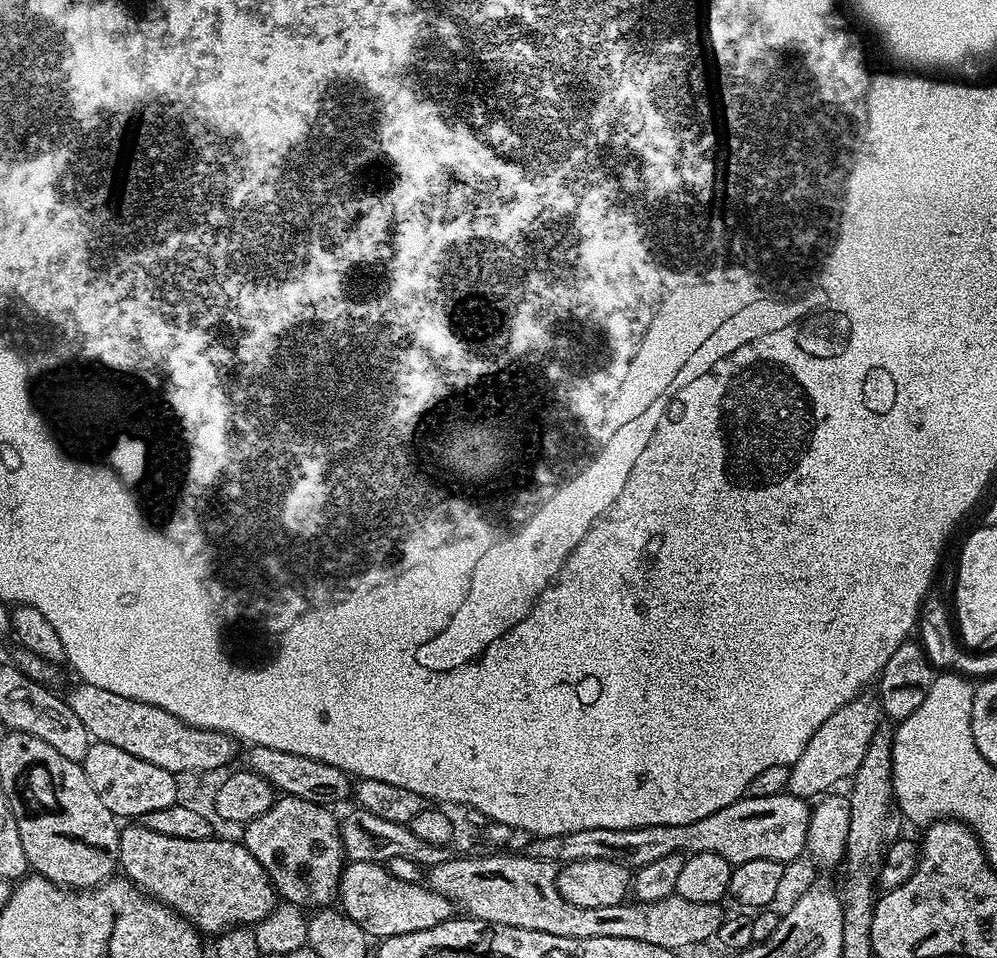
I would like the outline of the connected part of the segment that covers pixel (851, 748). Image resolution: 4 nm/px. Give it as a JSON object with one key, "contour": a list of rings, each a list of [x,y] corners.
{"contour":[[[870,690],[861,692],[846,706],[839,707],[814,732],[814,737],[810,738],[803,753],[791,765],[786,785],[789,795],[810,800],[831,791],[831,787],[838,782],[853,777],[864,759],[874,733],[881,725],[880,720],[882,721],[882,709],[879,697]]]}

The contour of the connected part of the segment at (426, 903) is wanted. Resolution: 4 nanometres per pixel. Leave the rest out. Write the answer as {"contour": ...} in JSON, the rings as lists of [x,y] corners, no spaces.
{"contour":[[[357,860],[347,863],[340,874],[338,904],[372,938],[430,930],[454,916],[453,904],[429,886],[414,880],[402,882],[402,878],[394,878],[394,874],[390,874],[383,864]]]}

